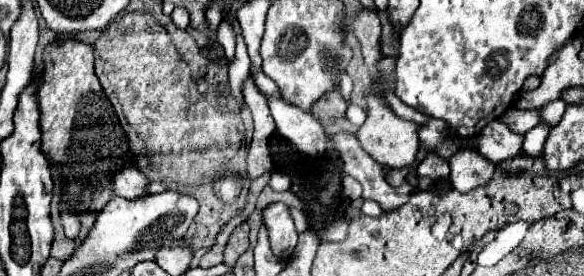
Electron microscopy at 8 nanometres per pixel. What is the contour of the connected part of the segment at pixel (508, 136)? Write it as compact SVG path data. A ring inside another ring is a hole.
M494 120L494 124L490 126L490 132L480 132L478 136L478 152L488 158L492 164L498 164L502 160L514 158L516 154L522 152L522 144L524 144L524 134L516 134L512 132L496 132L502 130L502 120Z

